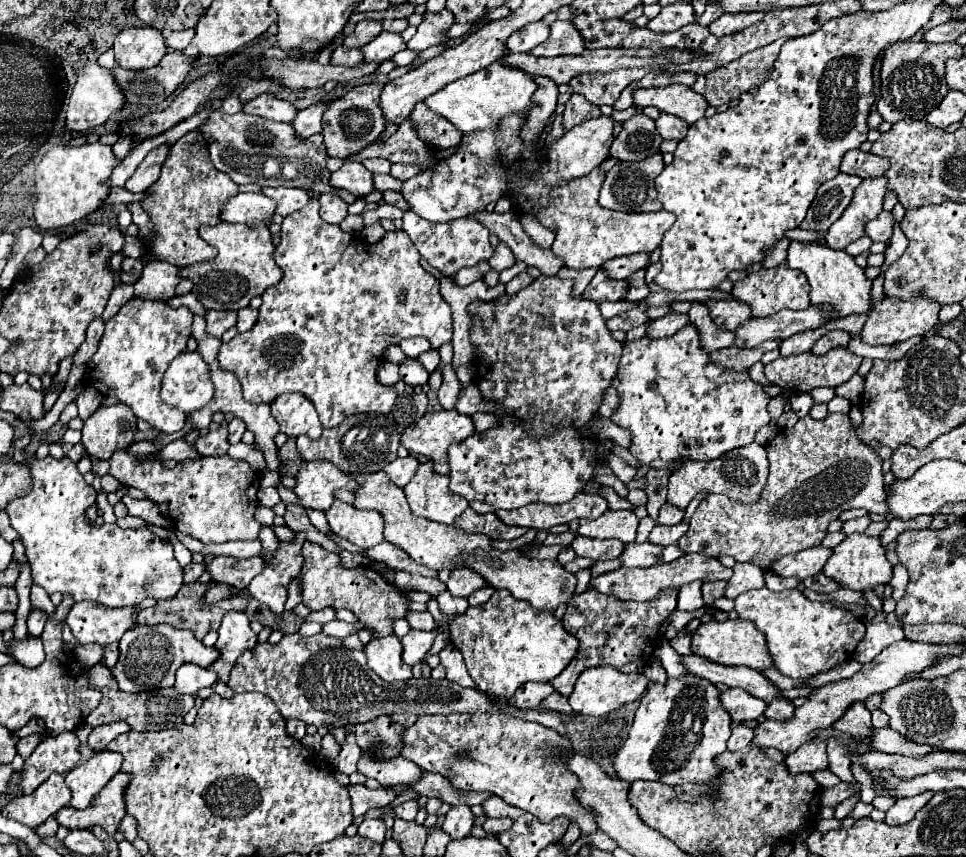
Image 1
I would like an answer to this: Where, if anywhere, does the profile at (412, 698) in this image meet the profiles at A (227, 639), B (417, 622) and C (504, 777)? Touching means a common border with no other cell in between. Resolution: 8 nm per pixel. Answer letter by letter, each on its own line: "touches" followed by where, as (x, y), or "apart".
A: touches (236, 661)
B: apart
C: touches (459, 712)

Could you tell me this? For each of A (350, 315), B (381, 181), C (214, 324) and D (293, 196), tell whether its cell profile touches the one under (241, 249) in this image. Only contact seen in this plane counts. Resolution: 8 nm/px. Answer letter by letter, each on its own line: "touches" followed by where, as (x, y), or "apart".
A: touches (280, 269)
B: apart
C: touches (222, 309)
D: apart

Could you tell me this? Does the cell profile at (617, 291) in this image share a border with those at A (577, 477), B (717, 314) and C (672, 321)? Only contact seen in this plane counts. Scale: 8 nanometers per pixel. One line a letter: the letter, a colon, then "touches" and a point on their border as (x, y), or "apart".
A: touches (590, 299)
B: apart
C: apart

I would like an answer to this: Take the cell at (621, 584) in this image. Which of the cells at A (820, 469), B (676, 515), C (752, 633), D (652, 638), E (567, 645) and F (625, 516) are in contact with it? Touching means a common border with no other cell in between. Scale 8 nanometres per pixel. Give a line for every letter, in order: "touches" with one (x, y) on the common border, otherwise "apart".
A: touches (701, 553)
B: apart
C: apart
D: touches (632, 600)
E: apart
F: apart

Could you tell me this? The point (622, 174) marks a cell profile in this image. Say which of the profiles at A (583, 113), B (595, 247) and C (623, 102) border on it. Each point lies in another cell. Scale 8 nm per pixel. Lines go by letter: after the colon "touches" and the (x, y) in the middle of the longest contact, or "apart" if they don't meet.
A: apart
B: touches (620, 210)
C: apart

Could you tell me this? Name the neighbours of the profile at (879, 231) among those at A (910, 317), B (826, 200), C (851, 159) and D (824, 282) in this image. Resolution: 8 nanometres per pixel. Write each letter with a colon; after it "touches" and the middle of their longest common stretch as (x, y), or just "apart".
A: apart
B: apart
C: apart
D: apart

